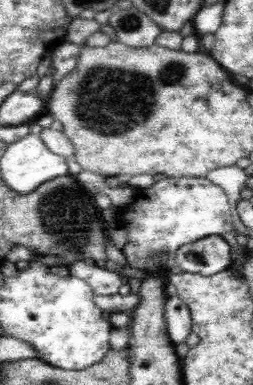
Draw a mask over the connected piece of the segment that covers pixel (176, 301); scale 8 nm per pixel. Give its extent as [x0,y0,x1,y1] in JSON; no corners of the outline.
[164,296,193,345]

